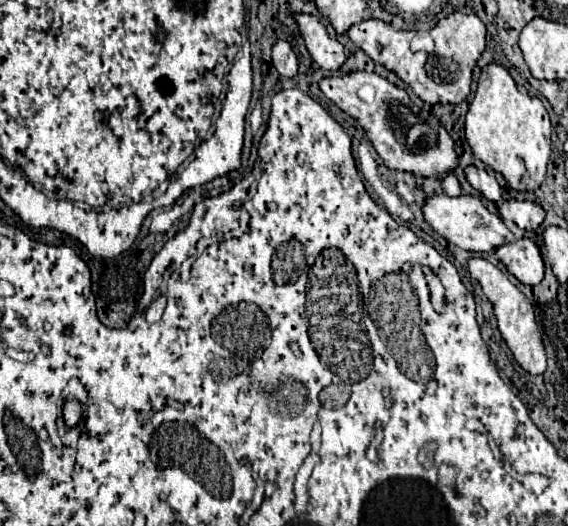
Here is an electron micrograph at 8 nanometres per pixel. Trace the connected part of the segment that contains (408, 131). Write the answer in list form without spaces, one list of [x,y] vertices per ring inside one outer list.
[[[363,71],[323,77],[319,81],[319,89],[343,113],[359,121],[365,135],[373,143],[377,155],[383,159],[383,163],[389,169],[409,171],[419,177],[441,179],[443,191],[447,195],[451,197],[461,195],[461,185],[453,175],[453,169],[457,167],[457,153],[453,139],[449,137],[445,127],[439,123],[439,119],[433,113],[417,109],[415,103],[411,103],[405,89],[391,85],[385,77]]]

